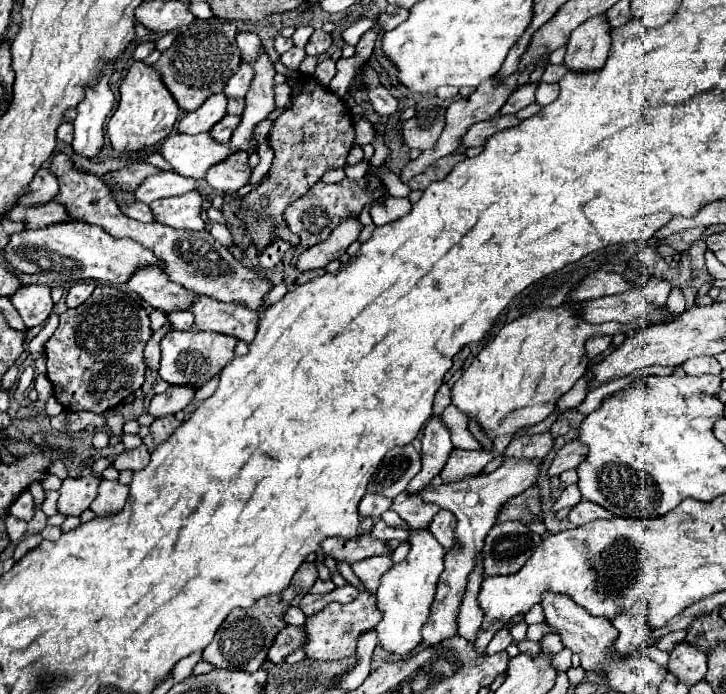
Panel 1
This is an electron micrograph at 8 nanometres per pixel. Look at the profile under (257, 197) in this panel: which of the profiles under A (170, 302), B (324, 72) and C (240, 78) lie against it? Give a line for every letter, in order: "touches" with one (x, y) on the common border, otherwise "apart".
A: apart
B: touches (318, 82)
C: apart

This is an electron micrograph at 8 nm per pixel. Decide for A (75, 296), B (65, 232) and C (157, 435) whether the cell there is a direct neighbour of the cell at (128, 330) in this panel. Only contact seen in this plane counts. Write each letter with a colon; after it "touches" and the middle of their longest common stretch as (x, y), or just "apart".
A: touches (86, 300)
B: touches (110, 284)
C: apart

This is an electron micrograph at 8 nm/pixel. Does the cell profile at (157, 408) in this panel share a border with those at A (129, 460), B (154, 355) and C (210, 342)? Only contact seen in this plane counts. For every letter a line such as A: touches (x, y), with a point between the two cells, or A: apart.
A: apart
B: apart
C: touches (184, 386)

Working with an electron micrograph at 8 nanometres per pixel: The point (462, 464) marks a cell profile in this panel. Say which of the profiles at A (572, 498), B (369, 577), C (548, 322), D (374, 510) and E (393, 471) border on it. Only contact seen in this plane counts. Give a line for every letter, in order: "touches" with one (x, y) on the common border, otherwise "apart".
A: apart
B: apart
C: touches (501, 435)
D: apart
E: apart

